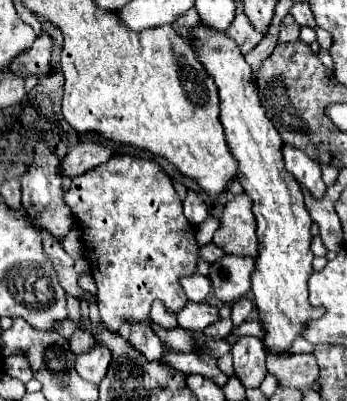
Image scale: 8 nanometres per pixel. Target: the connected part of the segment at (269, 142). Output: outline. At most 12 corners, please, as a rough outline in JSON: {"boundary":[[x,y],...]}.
{"boundary":[[204,26],[198,60],[254,202],[262,344],[290,356],[310,304],[312,218],[236,42]]}

